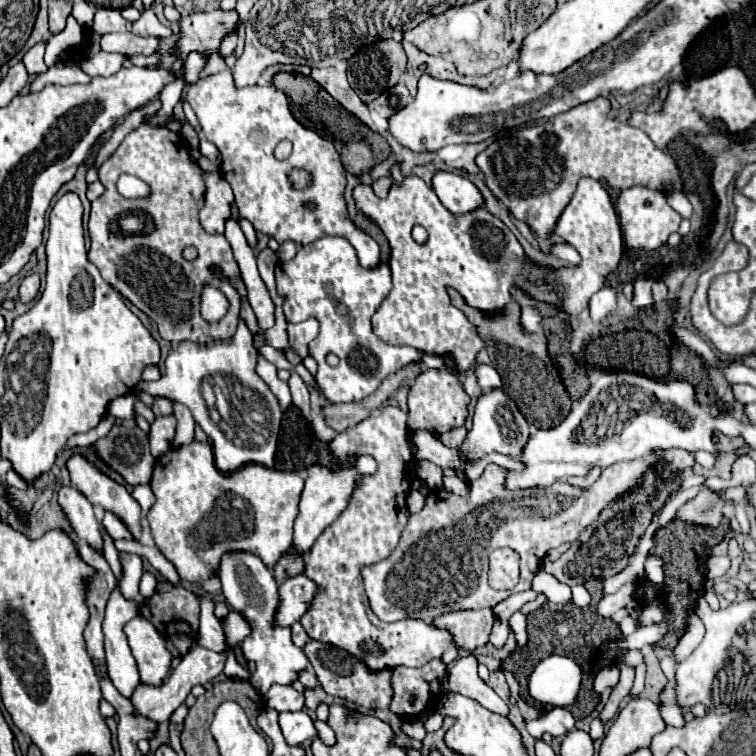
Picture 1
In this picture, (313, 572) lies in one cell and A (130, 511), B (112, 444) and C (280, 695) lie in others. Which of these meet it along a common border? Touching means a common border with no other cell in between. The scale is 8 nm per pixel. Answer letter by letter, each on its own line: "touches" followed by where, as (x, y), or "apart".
A: apart
B: apart
C: apart

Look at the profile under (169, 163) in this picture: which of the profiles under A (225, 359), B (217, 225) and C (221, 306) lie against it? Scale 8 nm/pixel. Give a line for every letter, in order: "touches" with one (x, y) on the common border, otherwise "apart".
A: touches (212, 340)
B: touches (202, 208)
C: touches (200, 298)

